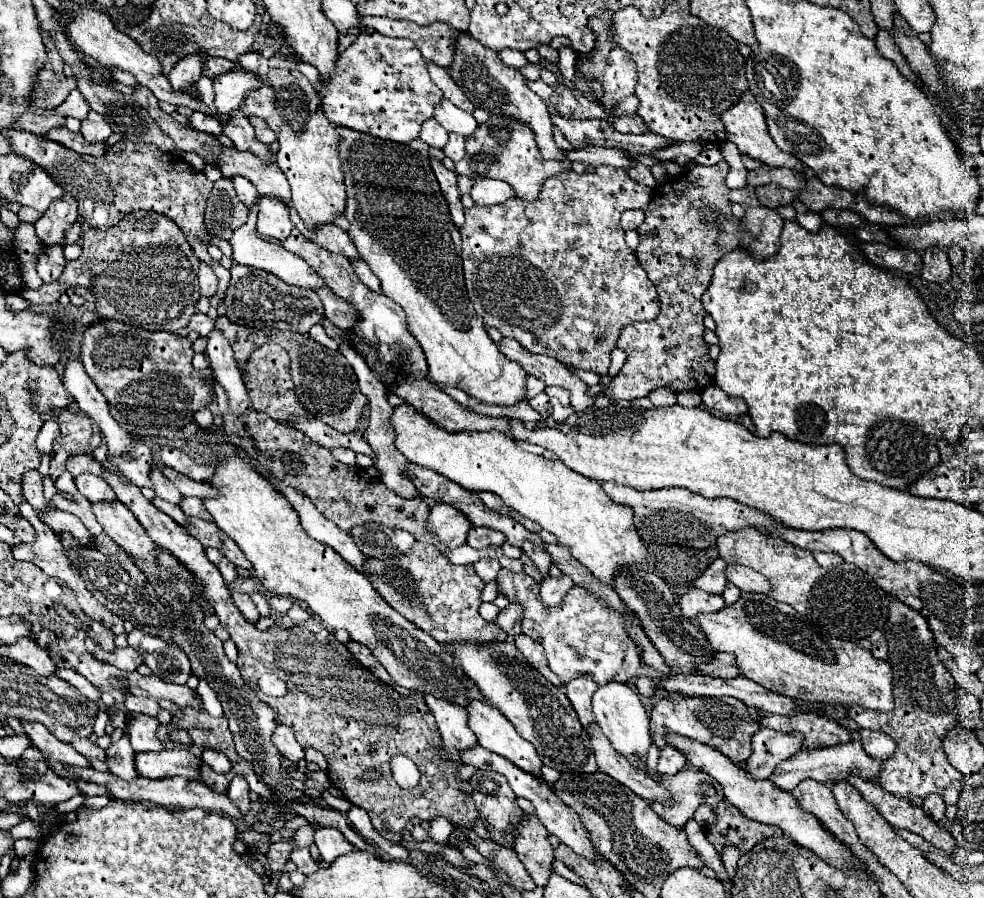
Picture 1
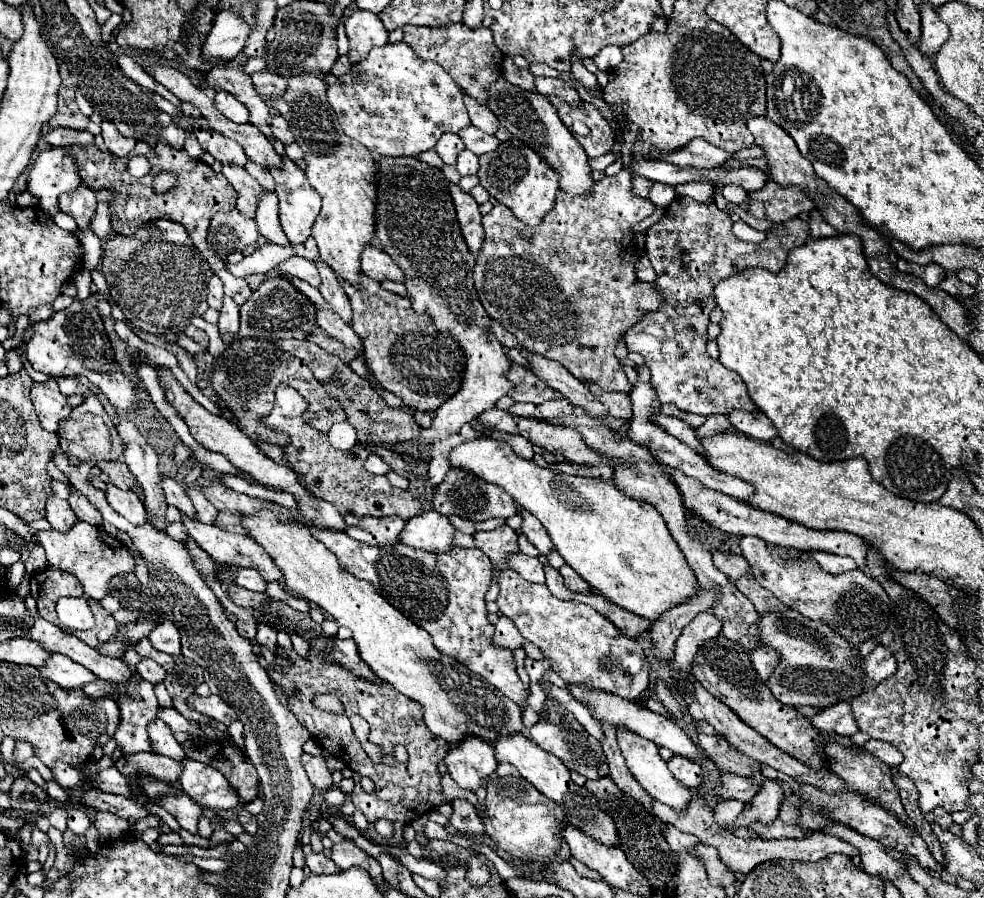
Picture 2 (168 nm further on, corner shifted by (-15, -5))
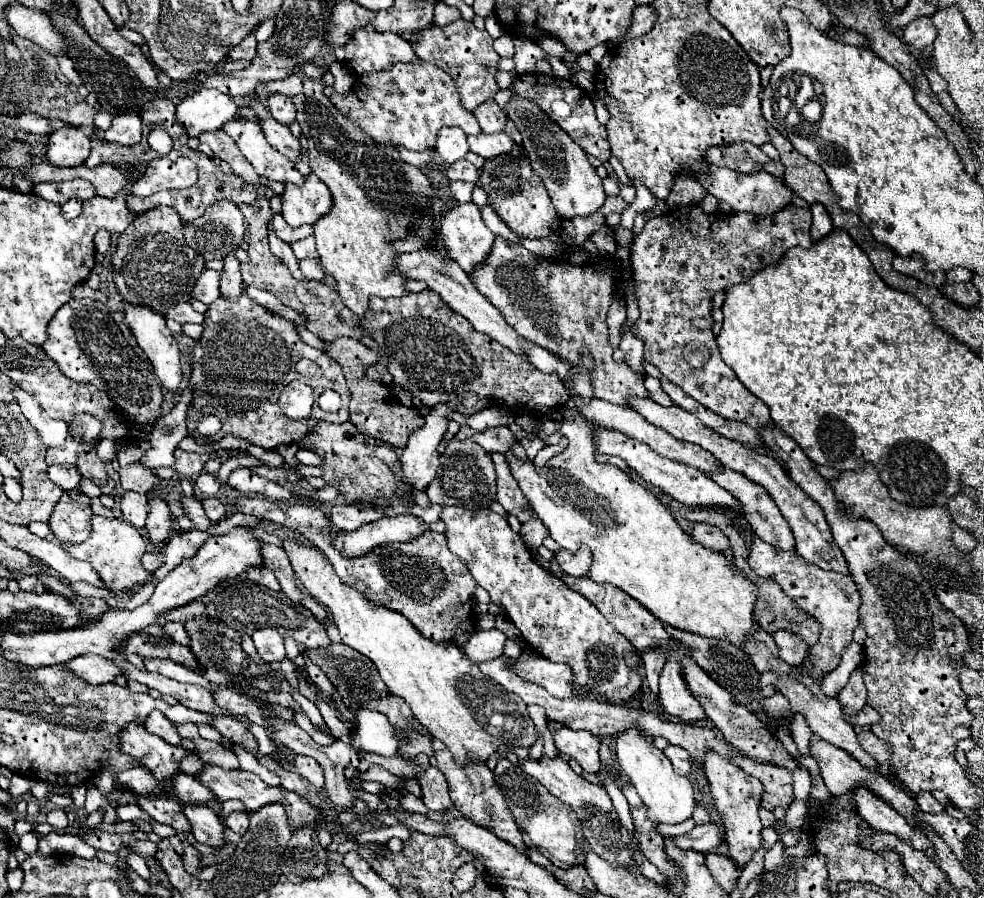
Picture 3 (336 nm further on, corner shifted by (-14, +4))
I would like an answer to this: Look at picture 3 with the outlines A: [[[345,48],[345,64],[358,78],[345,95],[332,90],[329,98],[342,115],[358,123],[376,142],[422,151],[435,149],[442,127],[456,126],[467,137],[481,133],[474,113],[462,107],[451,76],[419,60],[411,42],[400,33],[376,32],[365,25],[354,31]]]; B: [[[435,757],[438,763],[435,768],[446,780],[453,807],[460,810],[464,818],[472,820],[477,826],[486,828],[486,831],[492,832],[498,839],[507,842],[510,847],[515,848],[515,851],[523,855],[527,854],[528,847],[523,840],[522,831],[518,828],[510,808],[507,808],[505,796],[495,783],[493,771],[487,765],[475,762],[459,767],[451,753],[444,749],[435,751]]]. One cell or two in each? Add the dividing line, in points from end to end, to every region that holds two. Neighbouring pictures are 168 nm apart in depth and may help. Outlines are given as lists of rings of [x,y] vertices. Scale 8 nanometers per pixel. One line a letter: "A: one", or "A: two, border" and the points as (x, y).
A: two, border (419, 61), (395, 63), (388, 70), (362, 74), (358, 77)
B: one

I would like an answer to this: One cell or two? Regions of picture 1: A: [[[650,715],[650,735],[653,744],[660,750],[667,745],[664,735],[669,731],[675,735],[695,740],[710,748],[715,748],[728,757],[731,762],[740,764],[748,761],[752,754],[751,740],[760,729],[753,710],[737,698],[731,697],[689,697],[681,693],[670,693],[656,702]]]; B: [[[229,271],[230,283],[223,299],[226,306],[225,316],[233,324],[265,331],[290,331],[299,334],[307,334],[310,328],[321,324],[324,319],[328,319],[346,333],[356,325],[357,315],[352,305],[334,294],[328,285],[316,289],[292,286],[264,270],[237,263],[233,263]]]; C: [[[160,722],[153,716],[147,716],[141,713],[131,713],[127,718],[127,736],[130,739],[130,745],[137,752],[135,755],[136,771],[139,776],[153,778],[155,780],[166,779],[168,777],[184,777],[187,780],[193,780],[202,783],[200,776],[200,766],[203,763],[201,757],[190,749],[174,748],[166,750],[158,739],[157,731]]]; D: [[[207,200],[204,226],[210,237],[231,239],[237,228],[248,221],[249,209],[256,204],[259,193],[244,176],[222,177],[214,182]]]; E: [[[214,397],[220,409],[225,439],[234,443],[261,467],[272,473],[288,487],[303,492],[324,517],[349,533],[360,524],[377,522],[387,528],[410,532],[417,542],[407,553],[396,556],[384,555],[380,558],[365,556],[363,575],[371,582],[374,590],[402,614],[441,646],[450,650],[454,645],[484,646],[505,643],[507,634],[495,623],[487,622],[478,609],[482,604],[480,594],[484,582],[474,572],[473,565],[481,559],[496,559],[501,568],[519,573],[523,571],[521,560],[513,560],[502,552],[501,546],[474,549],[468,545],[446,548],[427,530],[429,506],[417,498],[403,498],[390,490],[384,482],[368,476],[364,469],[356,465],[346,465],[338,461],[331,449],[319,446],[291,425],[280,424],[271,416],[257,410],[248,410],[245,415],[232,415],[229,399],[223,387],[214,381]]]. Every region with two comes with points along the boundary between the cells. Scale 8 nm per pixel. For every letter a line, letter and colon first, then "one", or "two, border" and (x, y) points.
A: one
B: two, border (314, 289), (313, 291), (324, 307), (325, 318)
C: two, border (164, 749), (159, 751), (140, 751), (137, 753)
D: two, border (231, 178), (235, 194), (248, 209)
E: two, border (417, 541), (434, 544), (453, 563), (470, 563), (472, 565)

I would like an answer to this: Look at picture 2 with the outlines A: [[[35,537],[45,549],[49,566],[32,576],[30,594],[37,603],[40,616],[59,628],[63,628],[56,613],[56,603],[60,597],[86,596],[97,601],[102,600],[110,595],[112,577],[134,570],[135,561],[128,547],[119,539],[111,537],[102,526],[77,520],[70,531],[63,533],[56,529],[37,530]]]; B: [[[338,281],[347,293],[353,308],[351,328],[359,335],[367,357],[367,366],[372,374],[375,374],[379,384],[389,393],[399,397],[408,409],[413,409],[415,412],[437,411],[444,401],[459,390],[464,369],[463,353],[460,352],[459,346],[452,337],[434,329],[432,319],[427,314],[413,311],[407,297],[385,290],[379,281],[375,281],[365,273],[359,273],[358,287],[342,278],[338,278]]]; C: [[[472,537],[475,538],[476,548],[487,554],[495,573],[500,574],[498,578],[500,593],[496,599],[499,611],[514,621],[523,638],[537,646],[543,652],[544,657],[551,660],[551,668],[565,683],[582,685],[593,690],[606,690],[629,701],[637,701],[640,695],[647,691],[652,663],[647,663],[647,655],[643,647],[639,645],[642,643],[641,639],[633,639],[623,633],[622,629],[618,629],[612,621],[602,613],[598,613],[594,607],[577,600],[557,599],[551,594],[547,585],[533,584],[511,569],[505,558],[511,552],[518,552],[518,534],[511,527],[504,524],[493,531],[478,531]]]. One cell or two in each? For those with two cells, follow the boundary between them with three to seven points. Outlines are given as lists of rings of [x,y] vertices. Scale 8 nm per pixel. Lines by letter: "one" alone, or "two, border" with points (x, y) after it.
A: two, border (49, 566), (58, 567), (72, 575), (81, 585), (84, 595)
B: one
C: one

